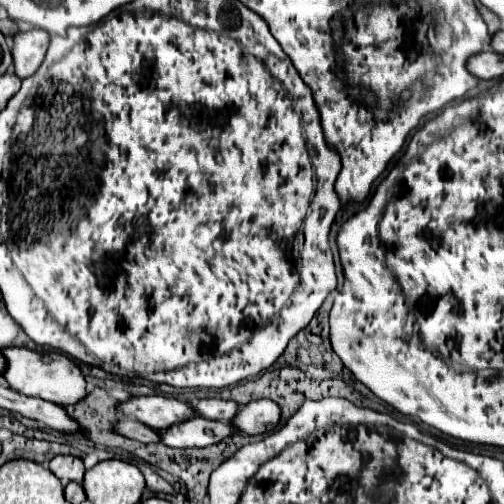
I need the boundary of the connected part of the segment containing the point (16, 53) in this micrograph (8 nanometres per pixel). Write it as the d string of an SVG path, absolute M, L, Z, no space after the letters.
M30 29L30 31L14 35L12 59L14 59L14 73L20 79L36 73L36 69L44 61L48 39L50 39L48 33L42 29Z

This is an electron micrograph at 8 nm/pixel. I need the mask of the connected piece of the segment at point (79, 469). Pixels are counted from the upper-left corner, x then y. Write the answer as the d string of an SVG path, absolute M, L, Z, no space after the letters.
M58 455L50 461L50 471L62 481L62 483L82 483L82 475L84 475L84 463L78 457L70 457L70 455Z

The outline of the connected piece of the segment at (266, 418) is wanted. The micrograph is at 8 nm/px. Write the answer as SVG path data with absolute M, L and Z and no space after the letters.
M270 399L250 401L248 405L240 405L236 417L232 417L230 425L234 425L236 433L244 435L260 435L272 431L280 421L280 409Z

